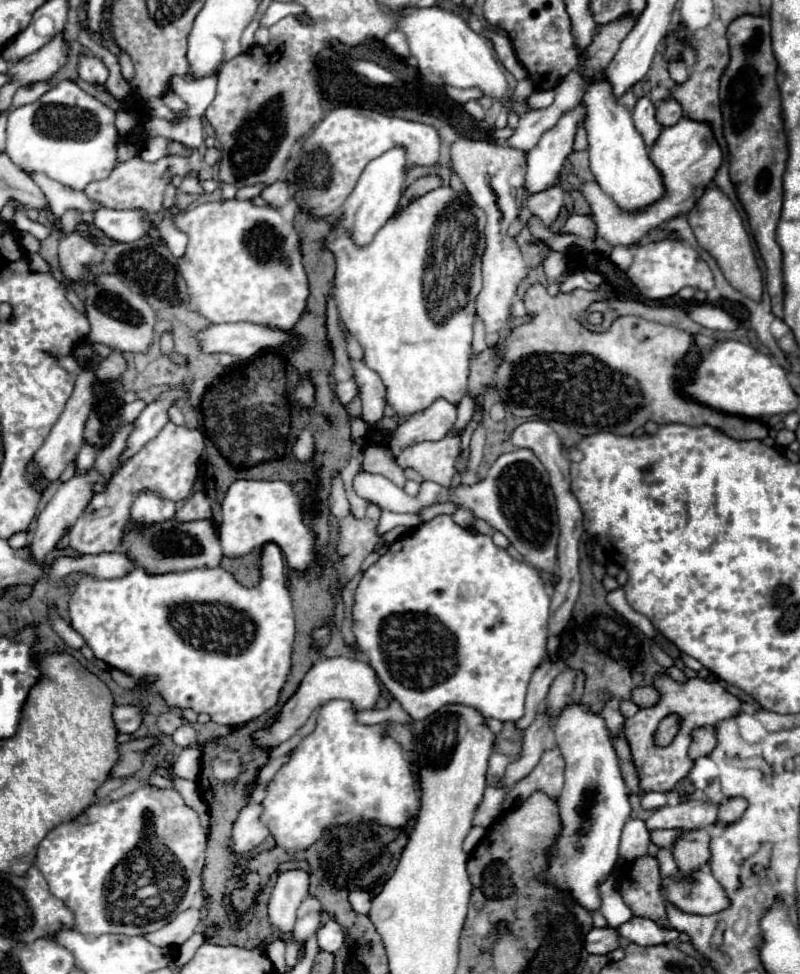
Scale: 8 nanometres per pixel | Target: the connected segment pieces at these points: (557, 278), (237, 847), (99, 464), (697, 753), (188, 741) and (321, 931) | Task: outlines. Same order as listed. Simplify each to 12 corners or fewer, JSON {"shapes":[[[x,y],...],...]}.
{"shapes":[[[549,247],[543,269],[547,283],[563,283],[565,255]],[[247,803],[233,823],[229,853],[247,853],[261,845],[267,827],[259,807]],[[125,423],[115,439],[97,455],[93,469],[99,481],[93,495],[105,491],[123,465],[129,433],[135,427]],[[697,727],[691,733],[689,757],[705,757],[717,739],[713,727]],[[189,723],[173,733],[179,747],[195,745],[197,733]],[[333,919],[319,927],[317,945],[329,953],[345,939]]]}

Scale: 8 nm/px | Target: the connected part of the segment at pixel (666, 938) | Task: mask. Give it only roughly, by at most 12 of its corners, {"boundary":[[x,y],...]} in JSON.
{"boundary":[[631,917],[615,931],[635,945],[661,945],[679,937],[651,919]]}

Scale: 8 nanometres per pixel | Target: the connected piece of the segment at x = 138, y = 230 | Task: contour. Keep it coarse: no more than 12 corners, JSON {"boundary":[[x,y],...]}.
{"boundary":[[139,209],[93,211],[93,225],[113,241],[147,233],[149,217]]}

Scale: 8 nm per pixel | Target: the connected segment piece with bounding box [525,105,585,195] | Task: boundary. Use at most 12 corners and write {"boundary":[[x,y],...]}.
{"boundary":[[583,105],[571,109],[527,153],[525,191],[553,187],[573,151]]}

